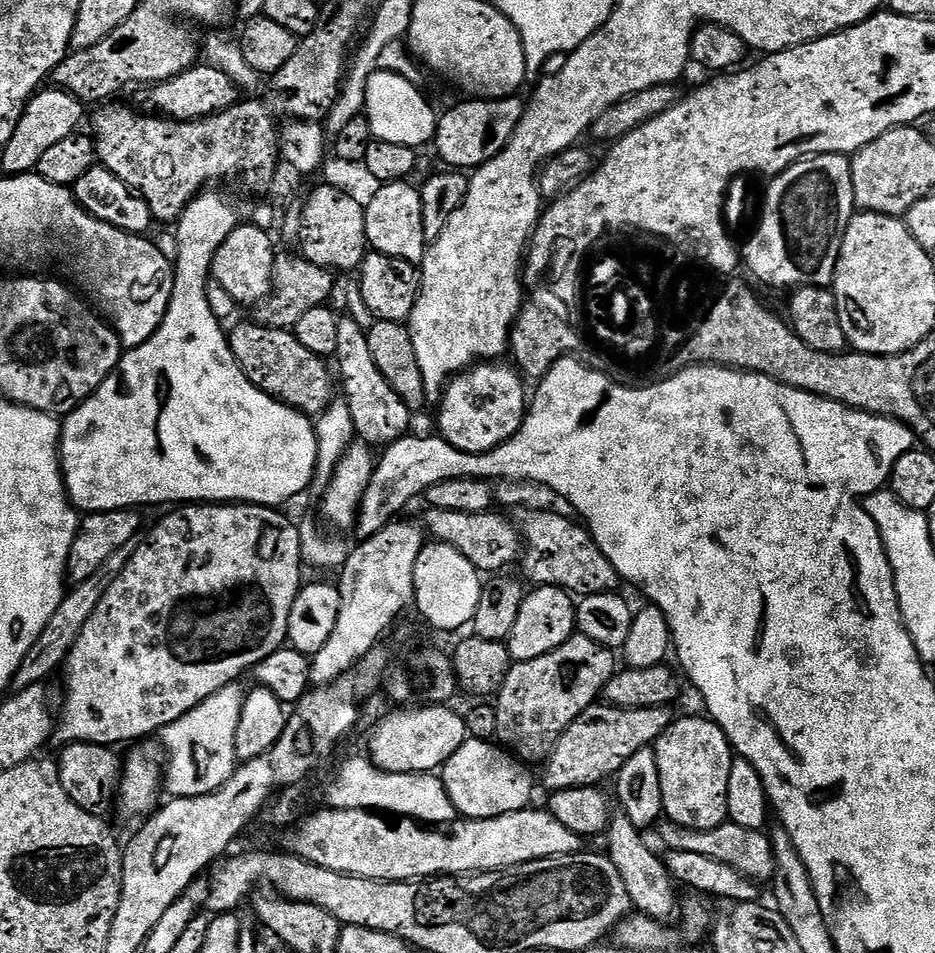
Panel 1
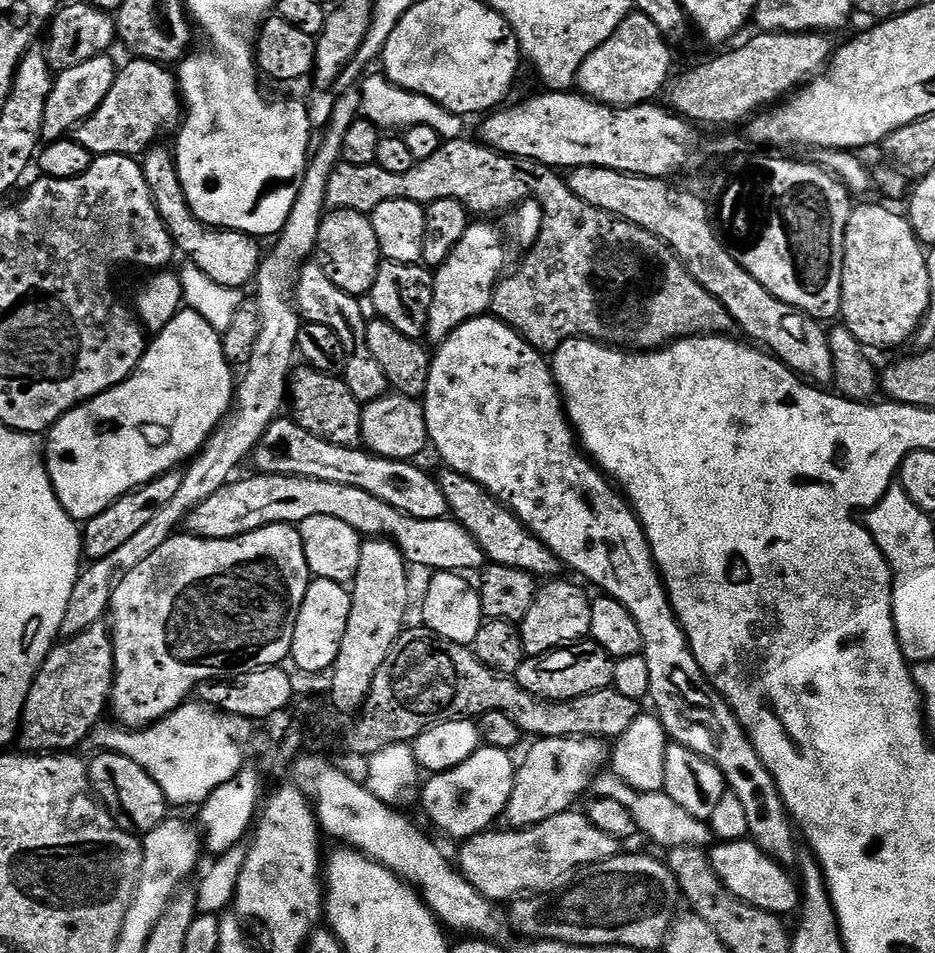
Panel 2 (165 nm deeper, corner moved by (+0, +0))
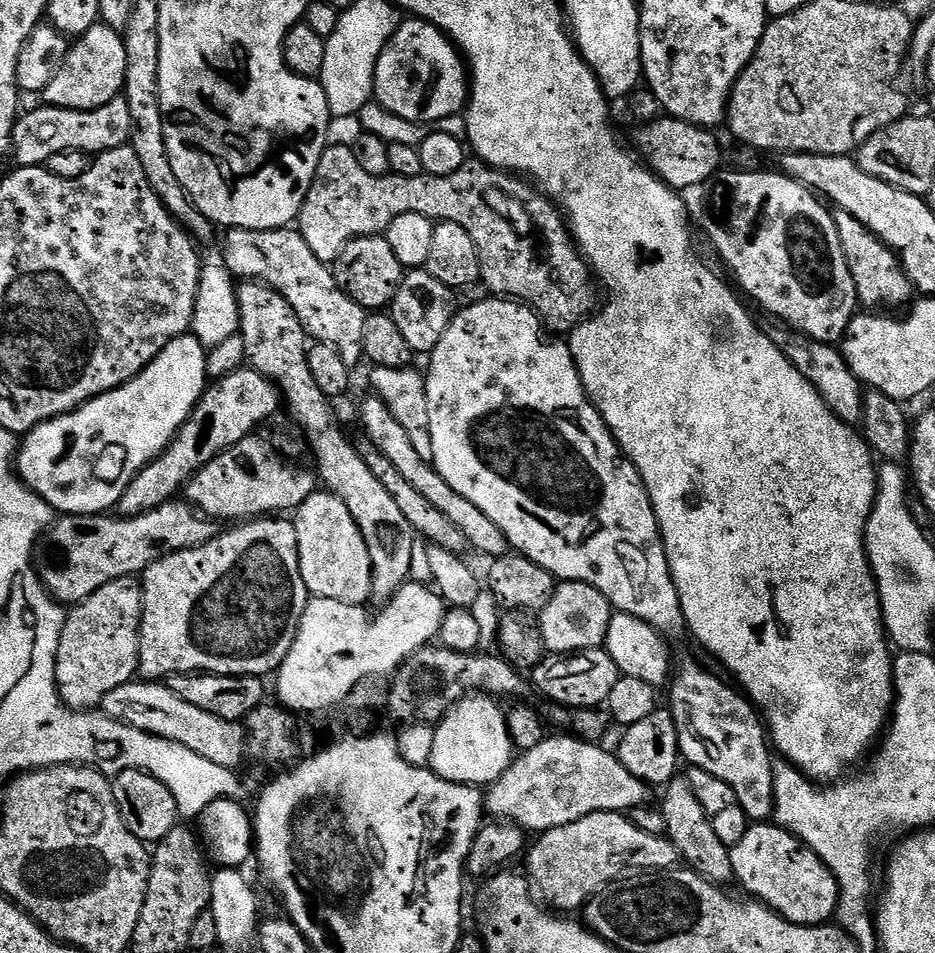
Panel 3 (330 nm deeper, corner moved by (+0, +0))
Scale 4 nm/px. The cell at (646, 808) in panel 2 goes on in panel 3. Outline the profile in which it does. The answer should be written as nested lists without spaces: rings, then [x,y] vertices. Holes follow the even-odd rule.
[[[552,734],[534,750],[520,752],[505,772],[484,792],[484,811],[500,822],[511,822],[523,828],[525,833],[549,832],[558,826],[570,826],[578,818],[586,818],[599,812],[631,813],[632,809],[647,805],[649,785],[634,778],[626,766],[622,766],[615,751],[607,752],[599,743],[581,740],[571,734]]]

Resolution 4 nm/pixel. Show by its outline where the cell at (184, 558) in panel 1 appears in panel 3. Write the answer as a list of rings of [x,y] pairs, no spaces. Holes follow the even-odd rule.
[[[256,518],[251,522],[241,523],[233,532],[221,531],[215,540],[190,550],[175,552],[154,562],[142,574],[144,590],[144,609],[140,619],[140,663],[138,672],[145,681],[160,682],[174,676],[178,672],[195,672],[197,674],[211,674],[214,676],[258,676],[267,677],[279,669],[280,663],[290,654],[290,646],[300,634],[302,614],[309,602],[309,594],[302,582],[300,573],[300,559],[298,558],[298,538],[296,526],[288,518]]]

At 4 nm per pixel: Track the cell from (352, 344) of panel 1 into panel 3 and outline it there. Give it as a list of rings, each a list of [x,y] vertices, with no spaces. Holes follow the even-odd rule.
[[[229,228],[224,240],[224,257],[222,263],[233,277],[244,282],[259,282],[273,288],[288,305],[295,310],[296,317],[305,330],[312,328],[356,328],[363,329],[366,309],[354,302],[343,290],[336,285],[336,279],[331,267],[321,264],[320,259],[306,246],[299,230],[277,230],[275,232],[251,232],[245,228]]]

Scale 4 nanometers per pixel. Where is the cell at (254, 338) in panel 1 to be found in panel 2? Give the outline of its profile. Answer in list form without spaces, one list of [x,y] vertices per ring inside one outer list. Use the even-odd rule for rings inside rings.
[[[311,366],[297,367],[290,376],[290,402],[291,398],[291,419],[302,426],[302,430],[347,448],[361,443],[362,405],[354,398],[354,394],[350,394],[350,386],[346,386],[339,375],[320,372]]]

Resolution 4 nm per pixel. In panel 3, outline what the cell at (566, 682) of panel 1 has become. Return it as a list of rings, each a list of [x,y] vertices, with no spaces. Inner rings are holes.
[[[587,648],[581,652],[565,652],[563,654],[545,655],[544,661],[533,668],[530,673],[531,683],[547,699],[554,704],[562,704],[566,708],[600,708],[607,701],[608,695],[614,690],[614,686],[621,678],[621,671],[614,662],[614,658],[610,658],[610,654],[604,648]]]

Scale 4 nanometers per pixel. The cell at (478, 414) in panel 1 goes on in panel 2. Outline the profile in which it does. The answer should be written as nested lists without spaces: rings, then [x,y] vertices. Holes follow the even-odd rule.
[[[491,314],[475,316],[458,326],[458,330],[445,338],[435,351],[430,378],[422,397],[431,447],[436,447],[437,454],[448,463],[445,465],[451,471],[478,482],[489,496],[496,497],[501,504],[510,508],[560,559],[565,569],[573,568],[578,575],[597,584],[603,595],[612,597],[626,606],[626,610],[630,610],[644,639],[642,655],[650,669],[648,696],[656,707],[653,708],[655,715],[659,716],[662,726],[668,731],[669,741],[686,746],[694,750],[694,754],[714,762],[714,766],[722,770],[725,785],[734,794],[738,794],[746,809],[751,839],[779,864],[795,865],[798,860],[797,837],[778,786],[770,770],[766,770],[762,758],[758,758],[758,750],[754,750],[727,700],[708,681],[702,666],[698,666],[692,647],[688,645],[684,627],[668,598],[668,589],[664,587],[660,569],[652,557],[652,547],[648,544],[640,519],[632,511],[632,506],[622,495],[621,489],[582,451],[569,421],[560,389],[556,387],[549,357],[530,346],[530,342],[523,340],[509,324]]]

